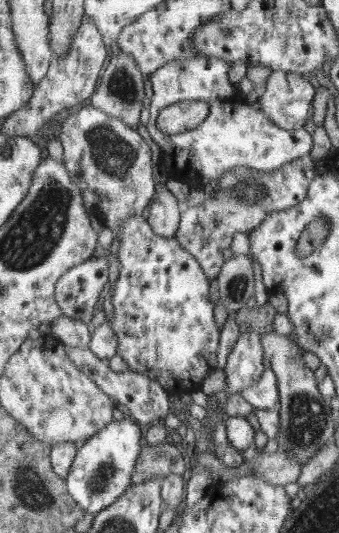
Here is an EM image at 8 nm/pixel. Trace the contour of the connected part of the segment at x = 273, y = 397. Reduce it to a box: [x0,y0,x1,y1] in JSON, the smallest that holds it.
[241,369,280,410]

